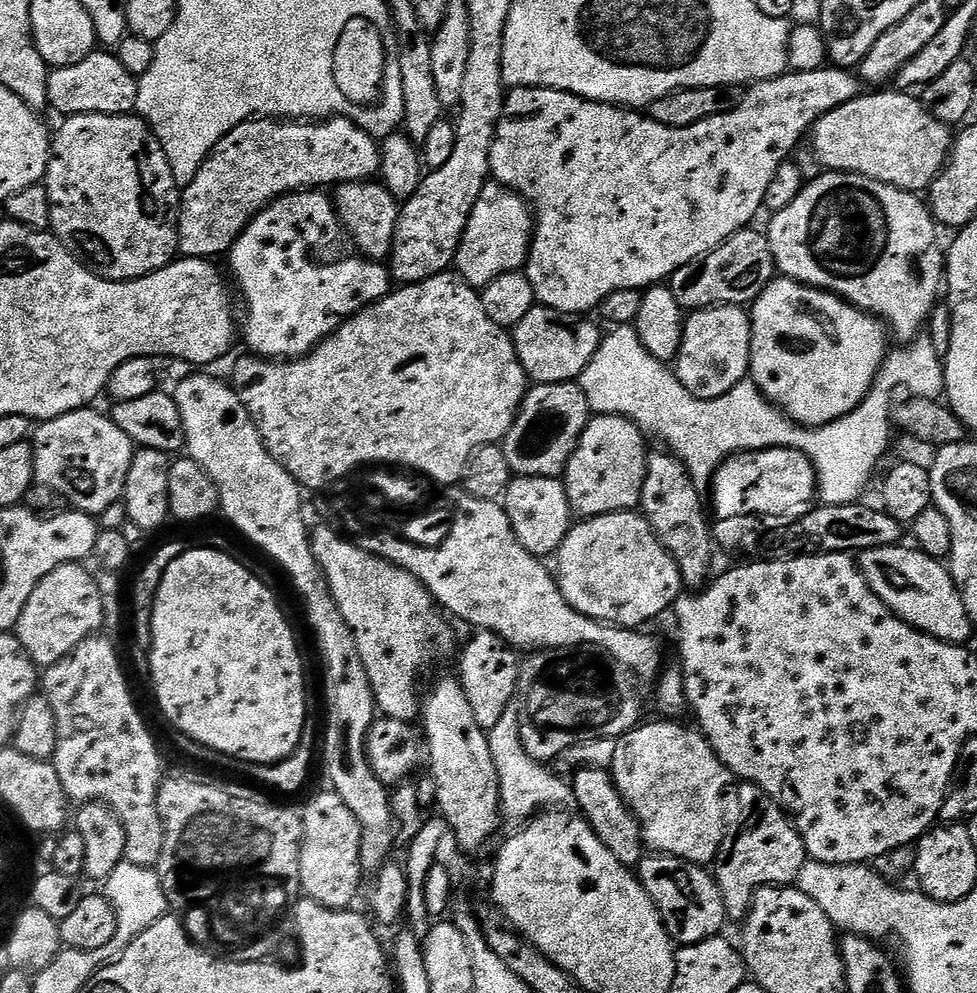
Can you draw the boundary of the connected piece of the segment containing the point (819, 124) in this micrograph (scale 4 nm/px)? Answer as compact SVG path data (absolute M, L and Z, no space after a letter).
M872 90L869 91L872 92L869 96L867 96L867 94L855 96L850 102L846 102L842 106L838 106L834 110L827 112L822 119L817 120L816 123L812 125L810 129L811 144L825 169L833 172L856 172L859 176L865 176L871 180L877 180L883 184L889 184L895 188L902 189L903 192L923 193L925 190L931 189L932 184L936 181L936 177L939 176L940 171L944 169L944 165L948 162L949 155L952 151L952 145L954 143L953 129L949 127L949 125L941 122L923 99L917 98L917 100L915 100L915 98L912 97L915 95L909 94L904 90L891 90L892 92L884 91L888 90Z

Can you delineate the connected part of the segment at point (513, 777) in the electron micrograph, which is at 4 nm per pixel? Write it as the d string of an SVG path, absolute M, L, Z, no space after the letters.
M513 703L502 714L501 721L487 729L490 754L500 776L500 802L508 808L536 808L532 810L564 810L573 803L572 785L567 779L555 776L547 763L526 754L520 741L520 707Z

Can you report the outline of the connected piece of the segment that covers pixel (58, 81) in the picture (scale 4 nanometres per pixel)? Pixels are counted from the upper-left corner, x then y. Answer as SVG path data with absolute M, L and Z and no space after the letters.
M103 50L91 52L82 62L65 68L54 68L48 74L48 102L61 112L61 117L82 114L127 116L136 112L138 80L122 66L119 55Z

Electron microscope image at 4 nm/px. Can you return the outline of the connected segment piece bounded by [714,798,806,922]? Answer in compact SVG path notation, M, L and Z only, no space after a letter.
M759 799L753 802L748 817L737 826L736 833L733 836L731 833L714 864L716 884L720 887L729 921L747 920L748 913L752 911L752 900L759 888L788 886L795 882L806 859L804 840L796 831L795 823L776 801Z

